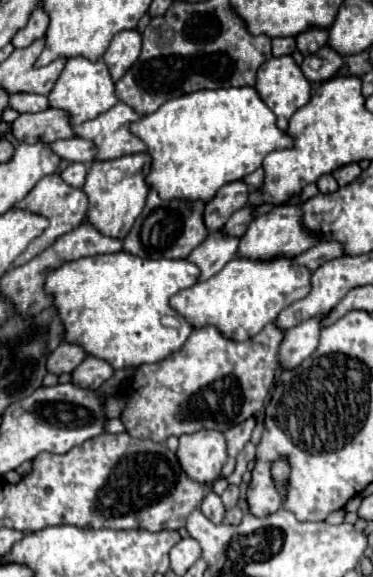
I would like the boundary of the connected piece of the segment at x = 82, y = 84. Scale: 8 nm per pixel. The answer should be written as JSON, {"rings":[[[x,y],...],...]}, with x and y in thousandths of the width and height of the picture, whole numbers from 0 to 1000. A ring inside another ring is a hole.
{"rings":[[[220,97],[182,101],[161,135],[150,139],[139,159],[129,163],[129,173],[139,187],[172,187],[177,194],[193,194],[193,215],[220,215],[231,208],[247,208],[316,180],[290,114],[273,104],[252,107]]]}

